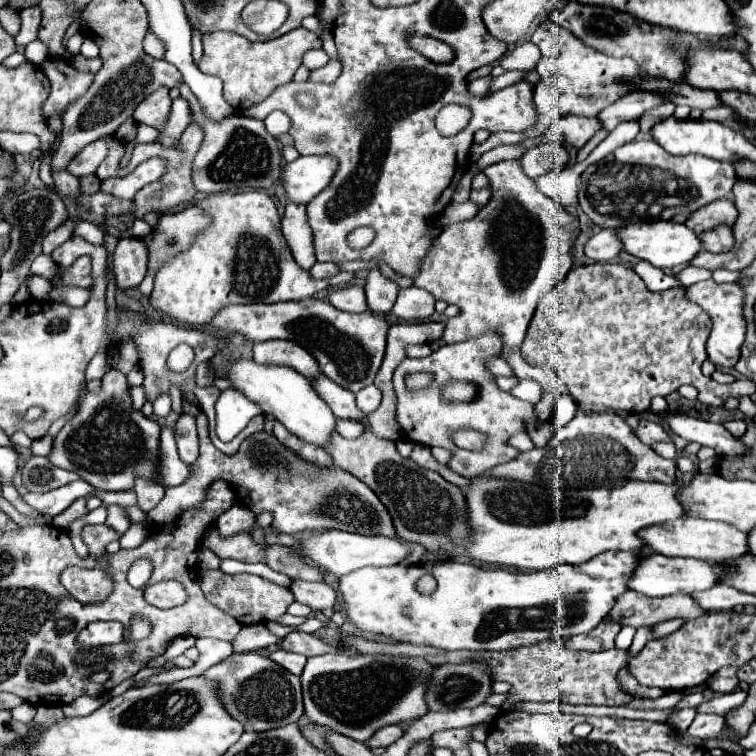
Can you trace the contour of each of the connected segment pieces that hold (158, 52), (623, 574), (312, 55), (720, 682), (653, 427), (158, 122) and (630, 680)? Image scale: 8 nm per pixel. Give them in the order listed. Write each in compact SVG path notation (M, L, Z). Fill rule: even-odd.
M151 32L146 34L146 39L143 41L143 47L152 57L156 57L156 59L164 57L164 43Z
M608 551L590 559L582 565L560 565L548 571L536 573L510 573L506 569L482 569L472 563L458 563L458 561L444 561L430 565L390 565L390 567L362 567L358 571L348 573L338 583L338 595L344 605L344 613L348 621L366 633L376 633L384 637L392 637L400 643L414 643L414 645L430 645L446 651L466 649L466 651L508 651L524 645L534 645L546 639L568 639L580 633L588 633L598 627L612 607L616 605L618 597L628 591L628 581L640 561L644 559L642 553L636 551ZM434 571L434 579L438 587L430 595L422 595L414 589L416 581L426 573ZM408 601L408 619L402 619L402 605Z
M316 49L316 51L306 51L304 53L304 67L314 71L314 69L320 69L328 63L328 55L324 53L324 49Z
M714 677L714 683L710 685L712 691L716 693L728 693L732 689L736 689L740 685L740 679L738 677L732 677L732 679L726 679L726 677Z
M648 419L638 421L634 435L648 447L652 447L656 443L674 443L672 437L664 431L664 427L660 423L654 423L654 421L648 421Z
M160 87L160 91L154 91L152 95L148 95L148 99L144 99L136 107L134 121L162 129L168 121L170 105L172 105L172 99L168 95L168 87Z
M622 669L622 671L618 673L618 681L620 681L620 687L624 689L624 693L628 693L628 695L632 695L632 697L650 697L650 699L656 699L656 697L660 697L660 695L666 693L665 690L658 687L640 685L640 683L632 677L632 673L630 673L628 669Z

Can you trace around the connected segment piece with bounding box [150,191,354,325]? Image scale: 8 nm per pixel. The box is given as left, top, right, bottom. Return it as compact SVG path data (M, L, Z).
M266 191L216 193L216 195L204 197L196 205L202 207L212 217L212 225L198 235L190 251L186 251L184 255L178 255L176 259L170 259L158 271L154 281L154 291L150 297L152 307L178 319L180 323L204 325L204 321L210 321L220 309L234 303L280 303L280 301L308 299L314 293L328 289L330 285L346 287L354 279L354 273L346 273L346 271L330 279L314 279L306 269L298 267L280 231L280 215L276 211L276 205Z

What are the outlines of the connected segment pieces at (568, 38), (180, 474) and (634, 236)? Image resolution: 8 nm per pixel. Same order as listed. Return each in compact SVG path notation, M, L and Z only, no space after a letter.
M544 21L530 37L534 45L542 51L542 57L536 65L536 71L540 75L540 83L534 89L534 107L536 107L536 123L534 127L526 129L524 133L492 133L484 143L474 143L468 151L470 161L476 161L482 153L504 145L504 143L520 143L530 137L538 137L546 133L554 121L560 115L584 115L594 117L608 105L612 105L616 99L630 93L630 77L636 75L638 67L634 59L616 59L608 57L588 45L584 45L580 39L572 37L570 31L564 31L554 21Z
M170 427L162 429L160 449L162 449L160 475L164 477L164 485L180 485L180 483L184 483L192 475L192 471L190 471L190 465L184 463L178 457L176 441L174 441L174 431Z
M652 221L652 223L636 223L628 225L620 231L620 241L622 249L634 257L640 257L654 267L666 269L666 267L678 267L678 265L688 265L700 251L702 251L702 241L700 237L686 225L674 223L674 221Z

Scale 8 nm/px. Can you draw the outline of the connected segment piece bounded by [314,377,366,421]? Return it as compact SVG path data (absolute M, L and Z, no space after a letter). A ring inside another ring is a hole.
M328 377L324 379L316 379L314 389L318 391L318 395L328 403L328 407L332 409L332 413L338 419L352 419L352 421L362 421L366 415L356 407L354 401L354 393L332 383Z

